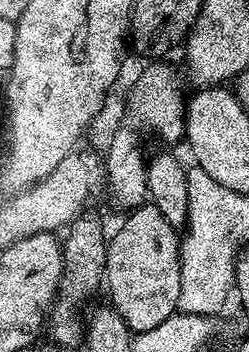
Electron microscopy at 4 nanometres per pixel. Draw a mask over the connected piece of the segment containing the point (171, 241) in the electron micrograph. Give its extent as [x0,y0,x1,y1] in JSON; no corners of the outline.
[104,202,180,333]

